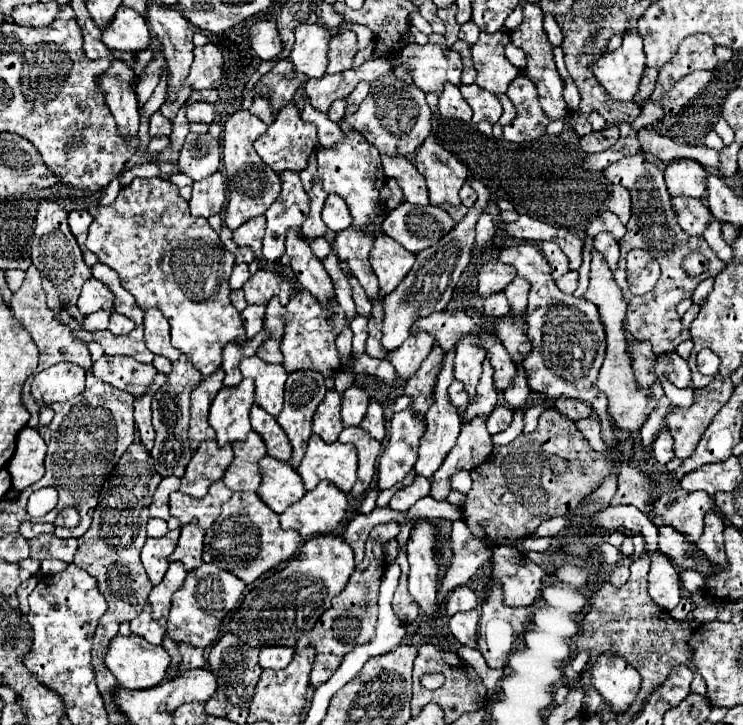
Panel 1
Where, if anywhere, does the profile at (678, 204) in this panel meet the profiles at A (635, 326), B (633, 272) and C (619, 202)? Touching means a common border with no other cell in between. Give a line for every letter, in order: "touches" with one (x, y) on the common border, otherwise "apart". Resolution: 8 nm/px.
A: touches (679, 224)
B: apart
C: apart

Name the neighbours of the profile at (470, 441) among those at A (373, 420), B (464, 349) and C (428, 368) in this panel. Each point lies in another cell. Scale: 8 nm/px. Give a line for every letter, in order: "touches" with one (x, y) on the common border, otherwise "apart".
A: apart
B: apart
C: apart

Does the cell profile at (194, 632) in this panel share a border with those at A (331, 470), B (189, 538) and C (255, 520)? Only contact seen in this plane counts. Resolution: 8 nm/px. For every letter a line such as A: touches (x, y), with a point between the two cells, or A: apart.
A: apart
B: touches (195, 568)
C: touches (226, 570)

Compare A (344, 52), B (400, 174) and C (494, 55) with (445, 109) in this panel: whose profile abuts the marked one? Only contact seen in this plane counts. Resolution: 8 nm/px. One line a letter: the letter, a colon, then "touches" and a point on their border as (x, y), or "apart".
A: apart
B: apart
C: apart

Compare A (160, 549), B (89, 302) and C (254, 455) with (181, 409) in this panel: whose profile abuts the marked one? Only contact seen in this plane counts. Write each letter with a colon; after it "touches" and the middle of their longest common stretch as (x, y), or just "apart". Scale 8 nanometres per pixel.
A: apart
B: apart
C: apart

